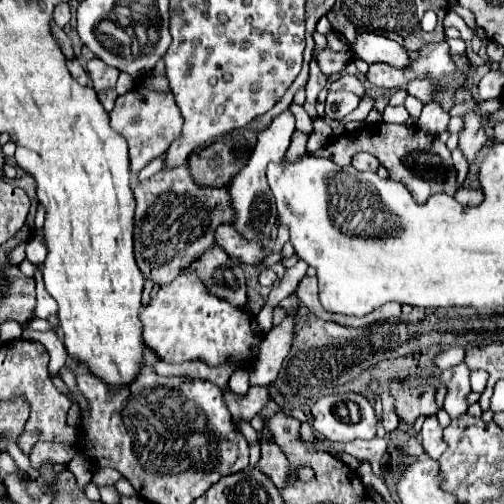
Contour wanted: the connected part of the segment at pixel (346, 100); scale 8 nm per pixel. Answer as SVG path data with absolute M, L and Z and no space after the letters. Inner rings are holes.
M330 91L326 99L326 117L328 119L342 119L350 111L354 111L360 103L360 97L354 93L342 93L342 91Z

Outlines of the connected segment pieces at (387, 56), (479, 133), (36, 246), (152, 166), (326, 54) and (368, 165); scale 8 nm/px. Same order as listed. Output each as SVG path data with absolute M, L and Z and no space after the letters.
M362 33L356 37L356 43L352 45L352 53L358 59L364 59L366 63L386 63L398 69L404 69L410 65L408 51L398 45L396 41L374 35L374 33Z
M474 109L474 111L468 111L462 119L464 119L464 127L460 133L458 147L462 149L466 159L472 163L478 151L488 143L486 131L484 131L484 115L478 109Z
M36 231L28 245L26 245L26 259L35 265L41 265L46 259L46 243L44 243L44 233Z
M162 153L160 157L156 157L154 161L150 161L140 173L138 173L138 181L142 181L142 179L146 179L146 177L152 177L154 173L158 173L160 169L162 169L162 165L164 165L164 159L166 159L166 153Z
M324 49L324 51L320 51L320 53L316 53L316 57L318 57L318 65L320 65L320 69L322 69L322 73L324 75L334 75L334 73L342 73L344 71L344 67L350 63L350 59L352 59L352 53L350 51L340 51L340 53L336 53L336 51L332 51L332 49Z
M356 153L352 157L352 167L358 171L376 171L378 169L378 159L370 153Z

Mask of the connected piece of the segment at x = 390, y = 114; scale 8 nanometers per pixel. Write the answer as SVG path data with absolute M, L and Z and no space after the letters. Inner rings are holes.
M386 105L386 109L382 111L382 121L386 121L386 123L406 123L408 117L410 115L402 105L398 105L398 107Z

